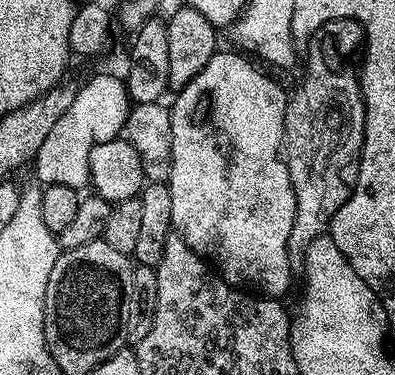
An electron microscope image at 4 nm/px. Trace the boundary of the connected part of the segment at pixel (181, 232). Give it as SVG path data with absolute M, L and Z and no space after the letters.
M216 51L213 55L213 59L209 59L209 63L205 63L205 67L200 71L191 82L189 82L184 89L178 90L174 94L175 105L170 106L171 111L171 122L173 123L173 159L171 160L171 194L173 195L173 219L171 220L174 232L181 239L185 239L185 243L189 243L189 247L194 253L198 253L200 257L206 259L214 268L217 270L220 277L223 280L230 283L230 285L236 287L242 287L247 291L254 291L256 294L265 297L274 297L276 299L286 298L287 288L291 285L291 272L293 272L293 266L291 264L291 256L287 248L289 247L289 235L293 231L293 215L295 214L295 196L293 195L293 183L289 179L289 171L287 170L287 164L283 162L283 124L285 123L285 111L289 104L288 94L283 94L283 89L274 81L271 77L266 77L261 70L258 69L260 66L256 64L254 60L248 59L242 52L234 51L235 53L223 53L223 51Z

